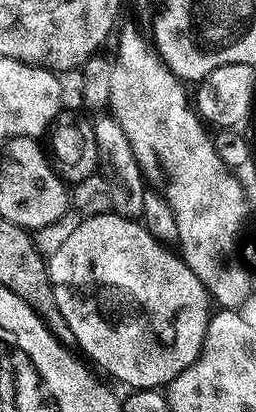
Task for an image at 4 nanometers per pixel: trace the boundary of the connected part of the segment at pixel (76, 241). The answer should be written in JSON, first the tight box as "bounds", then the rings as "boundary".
{"bounds":[47,210,213,389],"boundary":[[[112,210],[80,219],[77,230],[73,230],[73,234],[69,234],[69,238],[58,247],[57,254],[53,254],[47,260],[47,273],[53,286],[53,294],[57,298],[57,306],[61,310],[61,314],[65,314],[65,322],[69,322],[72,341],[76,345],[79,343],[84,352],[115,379],[120,380],[123,384],[128,384],[126,386],[128,389],[162,389],[170,384],[173,378],[177,378],[177,374],[181,374],[181,370],[185,370],[199,357],[199,351],[203,349],[203,340],[207,337],[207,324],[213,315],[213,301],[207,288],[201,282],[201,278],[197,278],[197,274],[193,274],[193,270],[189,270],[189,266],[178,251],[172,250],[160,243],[157,238],[153,238],[153,234],[149,234],[146,223],[121,216]]]}

